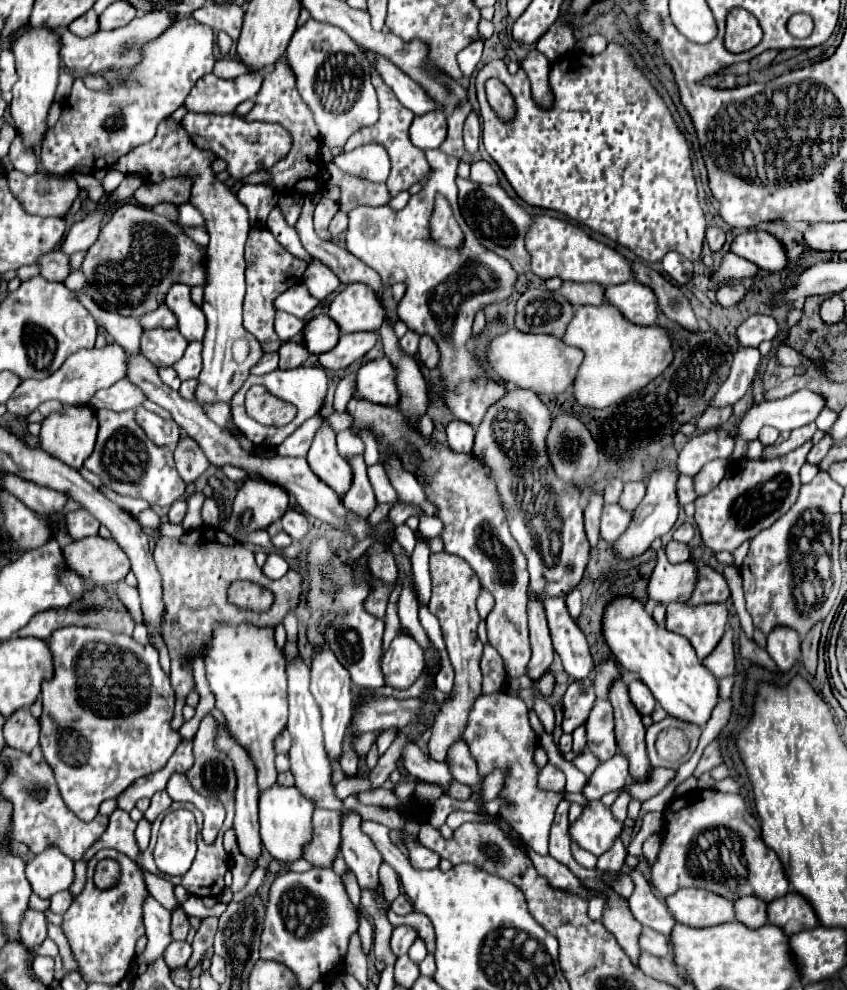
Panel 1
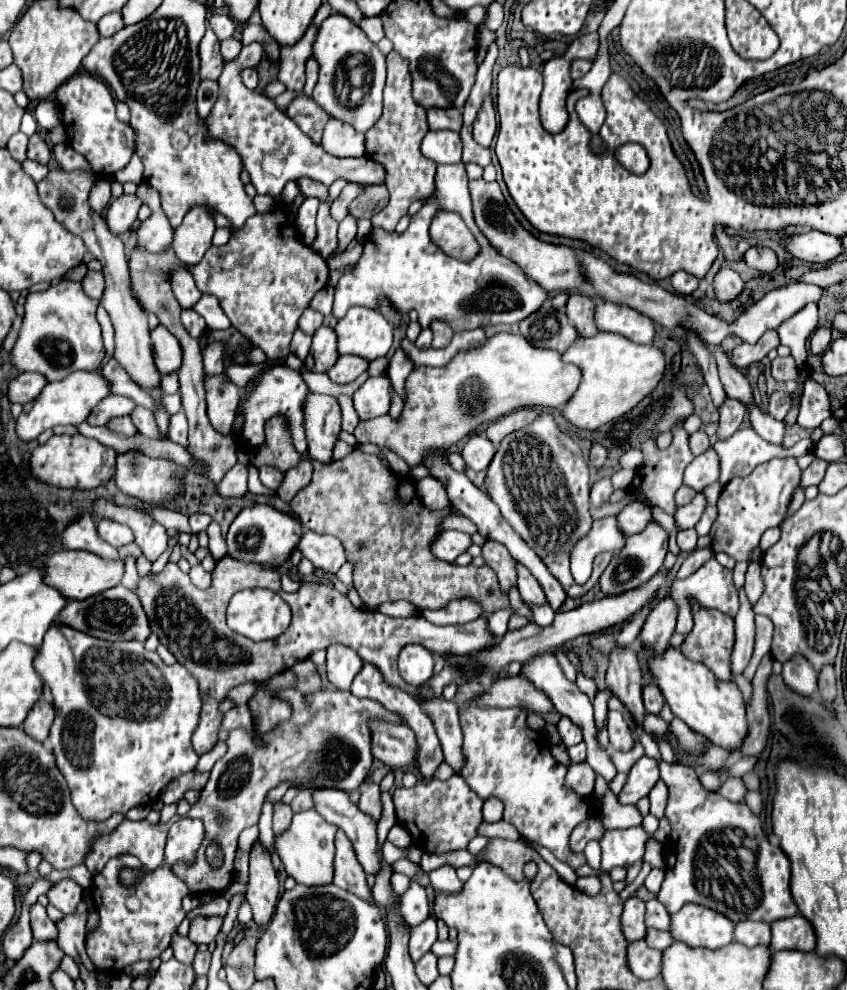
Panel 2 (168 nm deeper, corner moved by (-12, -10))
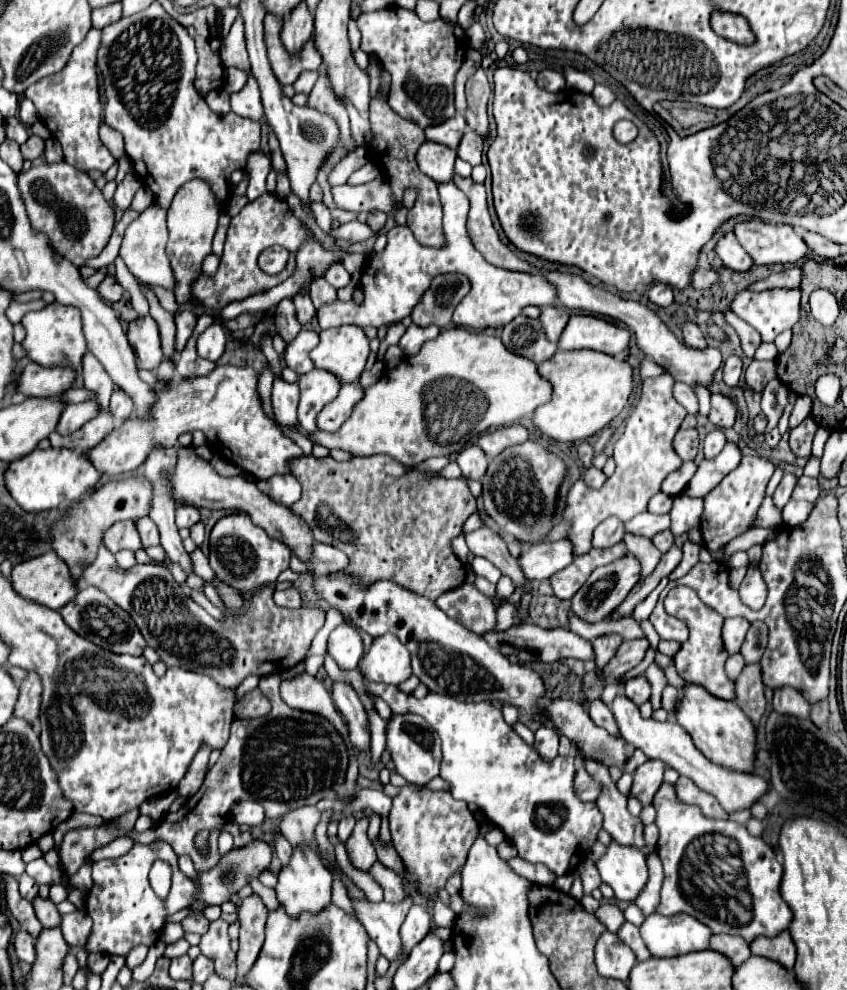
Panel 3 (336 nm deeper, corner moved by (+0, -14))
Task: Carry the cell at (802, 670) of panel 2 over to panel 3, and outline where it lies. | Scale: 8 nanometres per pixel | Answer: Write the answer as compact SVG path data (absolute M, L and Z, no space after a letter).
M792 686L776 688L772 706L780 714L796 714L798 718L808 718L808 712L810 712L808 700L800 694L800 690L796 690Z

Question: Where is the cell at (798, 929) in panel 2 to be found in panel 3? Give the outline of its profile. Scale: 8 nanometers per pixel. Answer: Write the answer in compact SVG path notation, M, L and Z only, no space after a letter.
M788 930L780 932L774 938L766 938L766 936L754 938L752 954L776 960L786 968L794 968L794 962L796 962L796 948L794 948L794 942L792 942Z

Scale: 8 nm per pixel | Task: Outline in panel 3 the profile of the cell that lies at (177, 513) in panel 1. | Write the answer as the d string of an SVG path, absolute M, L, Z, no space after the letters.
M180 506L176 510L176 526L178 528L192 528L200 520L200 514L192 506Z

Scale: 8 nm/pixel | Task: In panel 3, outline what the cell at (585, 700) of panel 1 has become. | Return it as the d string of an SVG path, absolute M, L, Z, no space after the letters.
M540 726L536 730L536 752L540 752L544 760L552 760L558 756L558 742L560 742L560 734L554 728Z

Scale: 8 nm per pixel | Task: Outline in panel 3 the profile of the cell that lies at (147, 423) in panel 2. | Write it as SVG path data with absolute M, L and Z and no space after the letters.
M114 390L108 412L112 414L112 418L114 418L116 422L124 422L124 420L132 418L134 404L132 404L132 400L130 400L126 394L120 394L120 390Z

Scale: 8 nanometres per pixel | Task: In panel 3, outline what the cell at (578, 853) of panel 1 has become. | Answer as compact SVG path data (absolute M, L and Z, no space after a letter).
M368 684L372 694L386 700L392 712L420 714L442 740L440 778L450 784L456 800L474 802L488 822L498 824L506 838L528 862L540 862L558 876L578 866L588 846L602 826L600 810L594 802L582 802L572 788L574 756L542 760L502 718L502 710L492 702L460 702L444 694L430 692L418 700L396 686Z

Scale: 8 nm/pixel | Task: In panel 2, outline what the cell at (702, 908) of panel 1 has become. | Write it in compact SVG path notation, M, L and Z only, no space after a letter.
M684 904L670 916L670 934L692 948L704 946L714 950L734 940L734 922L706 906Z

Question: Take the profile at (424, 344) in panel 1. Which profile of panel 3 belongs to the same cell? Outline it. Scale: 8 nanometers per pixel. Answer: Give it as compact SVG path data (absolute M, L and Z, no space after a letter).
M442 274L432 280L432 286L420 300L420 306L412 312L412 322L416 326L438 326L440 330L450 326L450 316L456 304L468 292L468 278L462 274Z

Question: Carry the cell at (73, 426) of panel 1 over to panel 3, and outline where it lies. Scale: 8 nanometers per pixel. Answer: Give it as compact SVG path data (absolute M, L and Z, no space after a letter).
M50 446L48 450L36 448L28 456L10 462L6 470L6 486L24 510L42 512L42 510L64 508L68 504L74 504L98 484L100 476L102 474L88 460L86 452Z

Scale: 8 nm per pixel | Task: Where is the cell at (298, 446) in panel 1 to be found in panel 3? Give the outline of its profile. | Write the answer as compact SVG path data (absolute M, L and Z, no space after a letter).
M276 474L268 480L256 482L258 490L282 506L292 506L300 500L300 482L290 474Z

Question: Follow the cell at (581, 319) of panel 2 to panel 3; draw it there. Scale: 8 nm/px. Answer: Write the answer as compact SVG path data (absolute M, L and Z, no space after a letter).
M544 306L542 308L540 320L544 322L544 328L546 328L546 334L548 334L550 342L560 340L560 334L564 332L564 328L568 324L568 318L570 318L570 310L564 310L560 306Z

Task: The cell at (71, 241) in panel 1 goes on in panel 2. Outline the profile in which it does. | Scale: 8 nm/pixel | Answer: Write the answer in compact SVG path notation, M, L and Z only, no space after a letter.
M122 194L120 198L116 198L108 206L108 214L106 214L106 222L110 226L110 232L122 234L122 232L130 230L140 206L142 206L142 202L136 194Z

